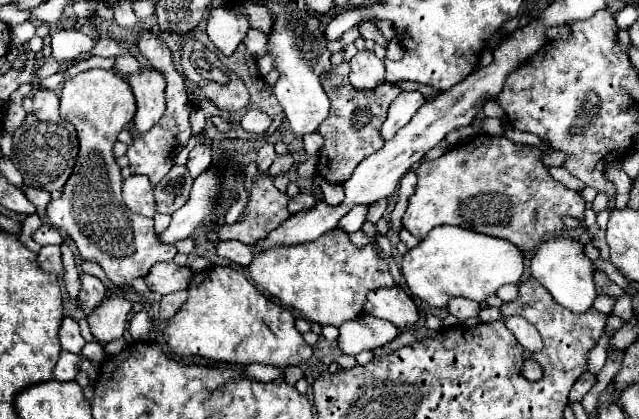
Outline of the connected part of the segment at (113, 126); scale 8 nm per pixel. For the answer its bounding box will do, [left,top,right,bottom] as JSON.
[46,69,178,287]

